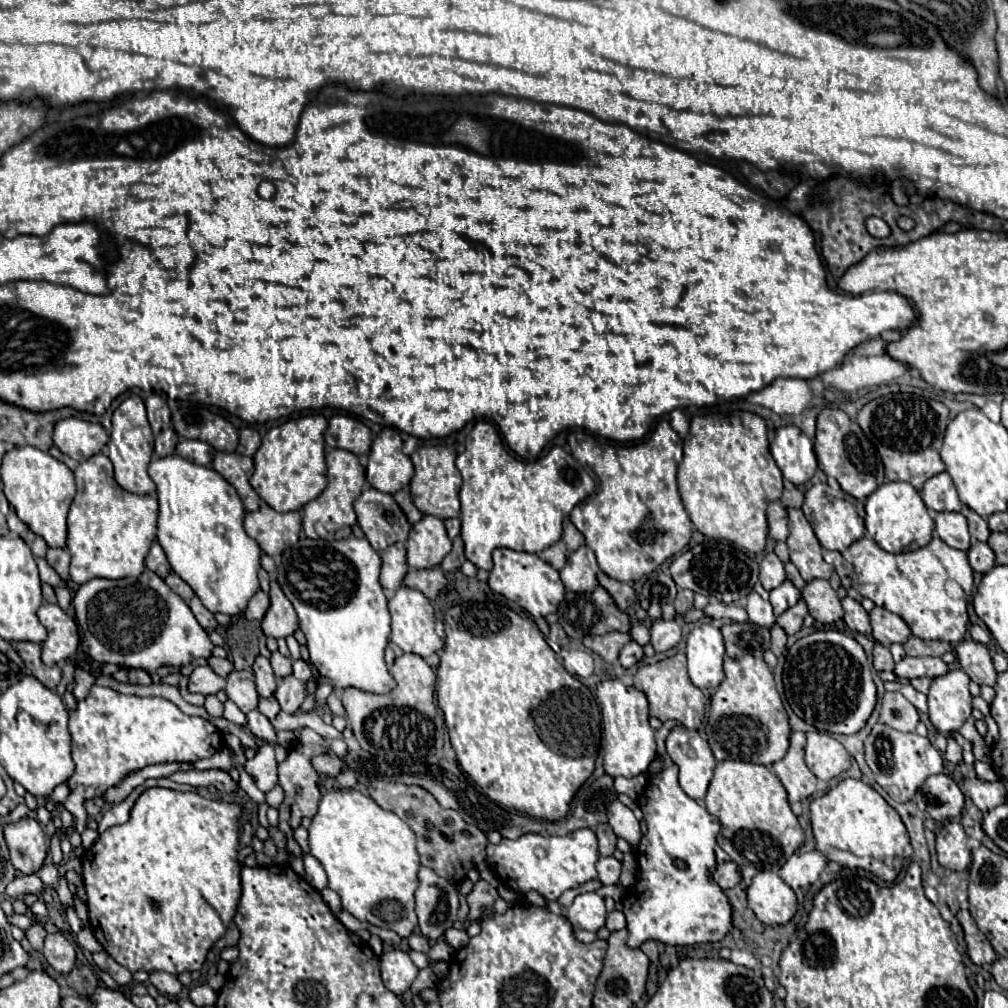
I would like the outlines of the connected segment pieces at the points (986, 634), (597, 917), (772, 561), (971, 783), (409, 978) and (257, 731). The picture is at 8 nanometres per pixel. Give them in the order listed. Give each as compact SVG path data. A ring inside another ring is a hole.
M970 624L969 632L975 641L982 644L987 644L991 640L991 634L988 629L978 624Z
M595 892L579 894L573 900L573 904L565 910L565 914L573 928L583 928L589 932L597 932L601 926L605 926L605 918L607 918L605 902Z
M773 552L763 558L759 580L761 580L761 584L763 584L765 590L773 590L773 588L777 588L777 586L785 580L783 562L781 562Z
M979 778L965 780L965 790L967 790L967 796L973 800L973 804L983 812L1003 804L1007 796L1007 790L1001 782L983 782Z
M389 950L381 956L381 978L385 986L397 996L411 988L417 972L419 968L403 950Z
M251 710L247 714L247 724L245 728L255 736L255 738L261 738L265 742L273 742L275 740L275 730L271 726L271 722L259 712L259 710Z

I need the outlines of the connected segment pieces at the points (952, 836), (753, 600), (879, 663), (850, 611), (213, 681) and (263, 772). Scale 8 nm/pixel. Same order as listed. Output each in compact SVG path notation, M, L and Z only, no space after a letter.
M957 820L941 826L937 832L937 858L945 870L965 870L971 862L971 850L967 848L967 834Z
M751 592L749 594L747 614L749 614L749 620L753 624L759 624L763 628L771 628L775 624L775 614L773 614L771 604L767 600L763 600L757 592Z
M875 644L873 666L875 666L877 672L881 672L881 670L893 670L893 666L895 666L895 662L891 658L891 652L883 644Z
M843 598L843 610L845 610L845 624L863 636L871 636L871 626L869 626L869 614L865 608L853 600L853 598Z
M197 666L189 676L189 692L201 692L205 696L217 694L225 688L223 678L217 676L209 666Z
M263 744L253 760L245 762L245 772L255 780L261 792L269 792L277 784L277 760L271 744Z

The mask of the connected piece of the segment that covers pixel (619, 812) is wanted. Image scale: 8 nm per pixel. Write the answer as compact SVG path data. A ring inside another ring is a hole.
M619 800L611 802L607 808L607 816L609 816L609 826L613 828L613 832L619 838L627 840L633 848L639 846L639 842L641 842L639 820L635 818L635 814L625 804L621 804Z

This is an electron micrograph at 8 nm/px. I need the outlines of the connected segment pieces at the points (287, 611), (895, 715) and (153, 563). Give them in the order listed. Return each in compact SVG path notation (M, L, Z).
M271 580L269 598L271 598L271 606L261 620L263 634L273 636L273 638L291 636L297 630L297 614L295 614L291 602L287 600L287 596L281 592L277 580Z
M885 692L879 722L899 732L913 732L919 722L919 714L901 692Z
M153 542L151 550L149 550L147 558L145 558L145 566L147 566L151 572L155 572L159 578L165 578L165 576L171 572L171 566L169 566L169 562L167 562L167 558L165 558L165 552L163 552L163 548L159 546L159 542Z

